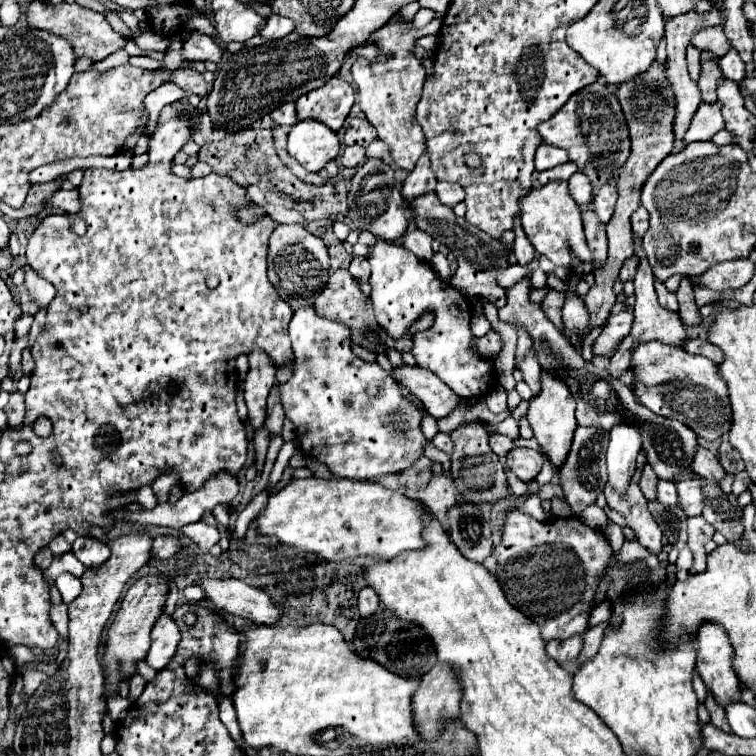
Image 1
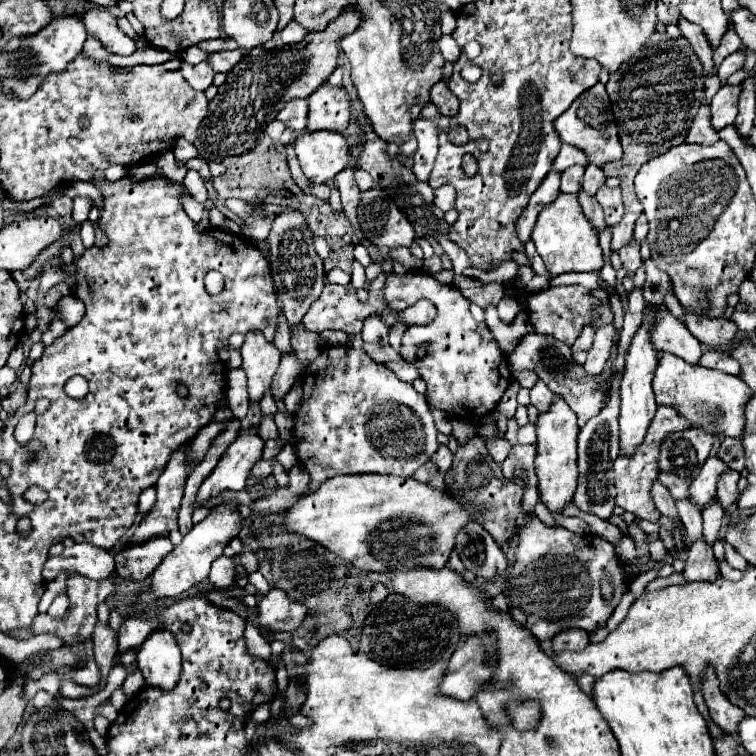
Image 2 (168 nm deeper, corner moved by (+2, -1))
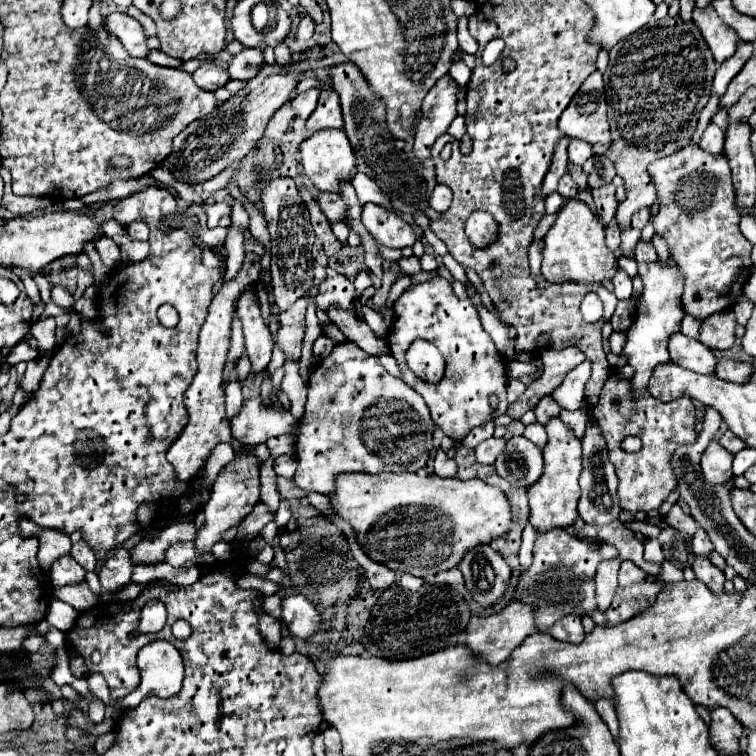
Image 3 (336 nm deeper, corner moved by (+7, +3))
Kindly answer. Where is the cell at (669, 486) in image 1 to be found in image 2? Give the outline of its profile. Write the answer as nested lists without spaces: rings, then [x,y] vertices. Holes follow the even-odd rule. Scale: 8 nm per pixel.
[[[682,499],[682,501],[676,501],[676,507],[678,507],[678,513],[680,513],[680,521],[684,523],[686,527],[686,533],[692,541],[696,539],[702,539],[702,515],[700,511],[696,509],[696,505],[688,499]]]

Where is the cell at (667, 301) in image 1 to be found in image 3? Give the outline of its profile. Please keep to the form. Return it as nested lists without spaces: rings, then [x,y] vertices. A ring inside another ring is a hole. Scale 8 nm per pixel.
[[[641,241],[635,249],[635,259],[637,259],[637,263],[653,263],[657,259],[657,251],[653,245]]]

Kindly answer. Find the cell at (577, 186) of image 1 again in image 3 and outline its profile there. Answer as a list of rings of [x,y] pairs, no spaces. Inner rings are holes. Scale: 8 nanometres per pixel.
[[[591,155],[591,157],[585,161],[583,171],[585,171],[587,177],[589,177],[589,187],[591,187],[591,189],[601,187],[601,185],[605,185],[605,183],[611,183],[611,179],[617,175],[613,163],[611,163],[605,155]]]

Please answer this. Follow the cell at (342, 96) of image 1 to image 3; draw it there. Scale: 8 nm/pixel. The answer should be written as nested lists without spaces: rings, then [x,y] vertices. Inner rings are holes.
[[[321,89],[319,101],[311,117],[307,119],[309,133],[321,131],[321,129],[341,129],[343,127],[343,115],[339,107],[339,95],[335,95],[333,89]]]

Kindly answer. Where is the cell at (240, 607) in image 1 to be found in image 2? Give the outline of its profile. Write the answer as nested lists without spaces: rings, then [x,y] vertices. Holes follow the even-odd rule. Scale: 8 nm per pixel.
[[[272,589],[258,607],[258,625],[270,631],[296,631],[304,617],[306,617],[308,609],[290,599],[284,591],[280,589]]]

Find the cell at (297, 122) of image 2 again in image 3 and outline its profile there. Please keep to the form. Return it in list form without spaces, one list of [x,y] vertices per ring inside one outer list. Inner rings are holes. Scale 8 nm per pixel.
[[[309,89],[305,93],[299,93],[293,101],[291,101],[291,109],[295,111],[295,117],[301,117],[301,119],[307,119],[315,105],[317,105],[317,97],[319,97],[319,89]]]

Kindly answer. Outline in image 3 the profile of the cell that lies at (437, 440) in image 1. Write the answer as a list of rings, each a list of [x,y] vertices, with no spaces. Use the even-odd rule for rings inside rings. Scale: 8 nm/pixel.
[[[439,449],[437,455],[435,455],[435,475],[439,475],[439,477],[455,477],[455,473],[457,473],[455,461],[449,459],[449,457]]]

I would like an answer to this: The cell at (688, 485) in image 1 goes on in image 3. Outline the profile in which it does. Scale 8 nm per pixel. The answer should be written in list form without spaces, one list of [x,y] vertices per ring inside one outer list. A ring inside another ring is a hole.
[[[711,441],[701,457],[701,471],[705,481],[711,485],[725,483],[733,475],[731,461],[733,461],[733,455],[725,451],[717,441]]]

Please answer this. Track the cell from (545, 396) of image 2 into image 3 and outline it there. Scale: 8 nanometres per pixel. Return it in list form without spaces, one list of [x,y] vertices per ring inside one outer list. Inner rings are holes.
[[[545,395],[545,397],[541,397],[541,399],[539,399],[539,403],[535,405],[535,409],[533,409],[533,411],[535,411],[535,415],[537,415],[537,421],[539,421],[541,425],[545,425],[549,417],[559,415],[561,407],[559,407],[559,403],[557,403],[551,395]]]

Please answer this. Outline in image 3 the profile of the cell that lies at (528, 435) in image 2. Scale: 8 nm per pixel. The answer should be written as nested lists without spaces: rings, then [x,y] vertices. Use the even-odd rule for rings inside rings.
[[[541,423],[527,425],[523,437],[527,437],[529,441],[533,441],[537,447],[543,447],[543,443],[547,443],[547,433],[545,433],[545,427]]]

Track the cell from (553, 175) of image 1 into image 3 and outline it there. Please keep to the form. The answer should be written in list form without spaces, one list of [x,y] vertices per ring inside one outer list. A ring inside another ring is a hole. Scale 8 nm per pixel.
[[[565,173],[563,177],[561,177],[561,181],[559,181],[559,189],[557,189],[565,199],[571,199],[571,197],[577,197],[577,185],[575,185],[575,181],[571,179],[571,175],[569,173]]]

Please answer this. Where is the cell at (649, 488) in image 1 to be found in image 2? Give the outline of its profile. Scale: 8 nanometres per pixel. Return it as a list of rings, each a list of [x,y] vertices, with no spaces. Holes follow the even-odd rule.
[[[656,481],[656,483],[652,485],[652,499],[654,499],[656,507],[660,509],[660,513],[662,513],[664,517],[678,519],[678,515],[676,515],[676,501],[674,501],[674,497],[670,495],[670,491],[668,491],[660,481]]]

